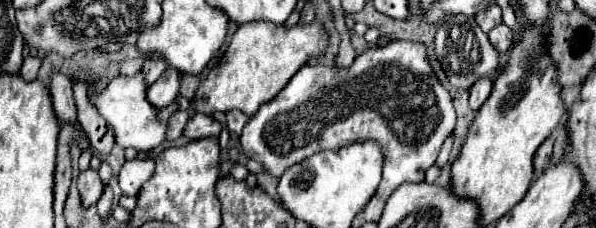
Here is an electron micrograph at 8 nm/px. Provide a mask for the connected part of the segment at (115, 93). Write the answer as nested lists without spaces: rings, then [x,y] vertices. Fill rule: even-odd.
[[[138,73],[134,77],[114,77],[102,91],[90,91],[90,101],[98,109],[98,113],[112,125],[114,139],[120,147],[134,147],[138,151],[156,149],[166,135],[166,123],[160,123],[156,117],[156,107],[152,107],[146,99],[146,83],[144,75]]]

